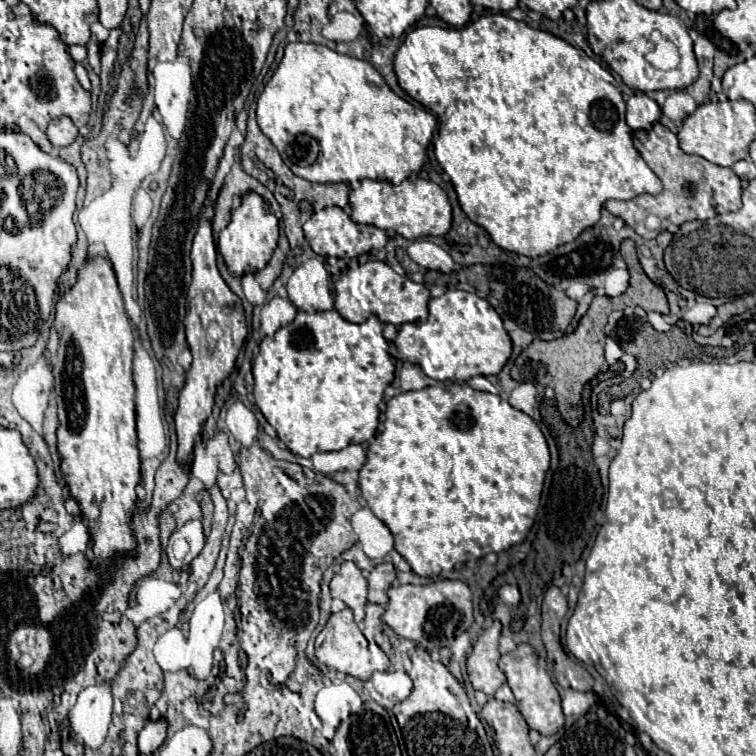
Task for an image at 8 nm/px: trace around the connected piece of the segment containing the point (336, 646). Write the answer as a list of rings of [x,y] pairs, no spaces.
[[[343,608],[337,614],[331,614],[325,628],[315,638],[315,656],[321,664],[325,664],[337,672],[343,672],[347,676],[355,676],[359,680],[369,680],[371,674],[375,672],[375,668],[371,664],[371,652],[367,648],[367,640],[361,634],[361,630],[357,628],[357,624],[353,622],[353,612],[349,608]]]

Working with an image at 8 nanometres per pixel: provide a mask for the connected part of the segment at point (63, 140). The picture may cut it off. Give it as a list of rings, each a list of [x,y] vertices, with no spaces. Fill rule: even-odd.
[[[59,118],[59,120],[51,120],[51,124],[47,126],[47,138],[51,142],[51,146],[61,148],[61,146],[69,146],[75,138],[77,138],[77,128],[75,124],[71,124],[71,120],[67,118]]]

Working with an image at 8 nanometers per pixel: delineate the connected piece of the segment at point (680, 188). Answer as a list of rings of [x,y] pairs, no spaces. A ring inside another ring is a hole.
[[[655,122],[651,130],[633,132],[633,144],[635,144],[637,152],[641,154],[641,158],[647,162],[647,166],[651,170],[655,170],[655,174],[663,182],[663,190],[657,196],[637,196],[637,198],[625,200],[625,202],[607,200],[605,208],[613,216],[623,218],[645,240],[651,240],[657,236],[657,232],[649,232],[645,228],[645,218],[649,214],[655,214],[663,222],[663,226],[667,226],[667,224],[681,226],[683,222],[689,222],[689,220],[709,220],[709,218],[715,218],[717,214],[733,212],[733,210],[741,208],[739,176],[735,176],[735,172],[731,168],[711,164],[701,156],[685,154],[679,148],[677,136],[663,124]]]

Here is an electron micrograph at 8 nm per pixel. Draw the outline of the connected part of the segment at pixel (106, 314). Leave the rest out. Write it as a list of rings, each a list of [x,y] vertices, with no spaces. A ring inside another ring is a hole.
[[[103,256],[87,258],[85,264],[77,270],[77,282],[57,300],[47,350],[51,352],[55,398],[59,404],[61,426],[57,430],[57,450],[63,458],[61,470],[69,484],[71,496],[81,502],[81,514],[89,520],[89,532],[95,552],[93,564],[107,564],[113,556],[135,548],[135,538],[131,536],[129,526],[129,510],[137,502],[135,486],[139,484],[141,476],[141,460],[135,434],[135,384],[131,376],[133,336],[115,272]],[[119,504],[127,504],[131,508],[127,508],[125,514],[119,514]]]

